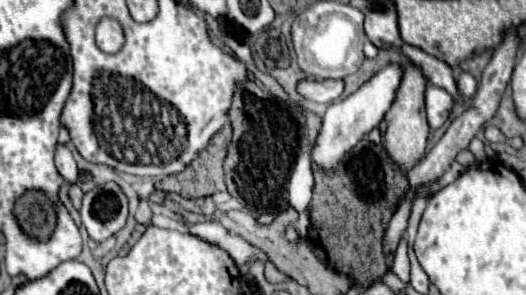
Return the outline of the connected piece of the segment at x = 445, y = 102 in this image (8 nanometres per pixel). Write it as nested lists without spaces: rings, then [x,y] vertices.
[[[434,85],[426,87],[426,113],[428,113],[428,125],[432,131],[444,125],[452,107],[454,107],[454,99],[448,91]]]

